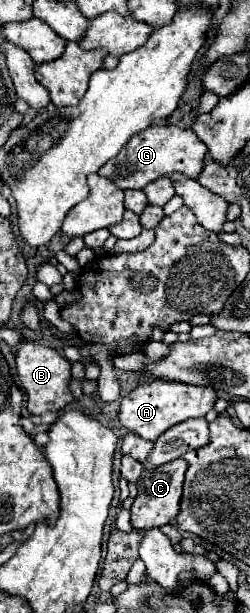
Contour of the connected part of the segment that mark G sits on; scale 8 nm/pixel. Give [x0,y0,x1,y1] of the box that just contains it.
[99,124,207,190]

